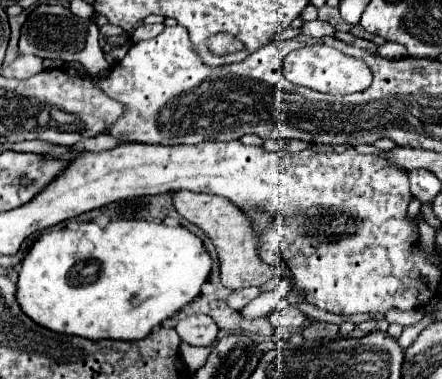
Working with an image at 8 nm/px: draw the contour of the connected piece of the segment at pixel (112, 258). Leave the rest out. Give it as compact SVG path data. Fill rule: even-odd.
M119 219L119 221L109 221L105 227L99 227L95 221L89 223L81 223L79 229L71 231L71 229L59 229L59 231L47 231L43 233L33 247L29 249L27 257L21 263L21 271L19 271L19 279L17 279L17 303L21 307L21 311L31 317L35 323L57 331L57 333L67 333L67 335L79 335L85 339L121 339L121 341L137 341L143 339L151 333L153 327L157 327L161 321L173 317L181 307L185 307L187 303L191 303L199 291L201 285L207 281L209 273L211 273L211 257L203 247L203 241L193 235L191 231L187 231L185 227L167 227L163 223L149 223L149 221L139 221L139 219Z

